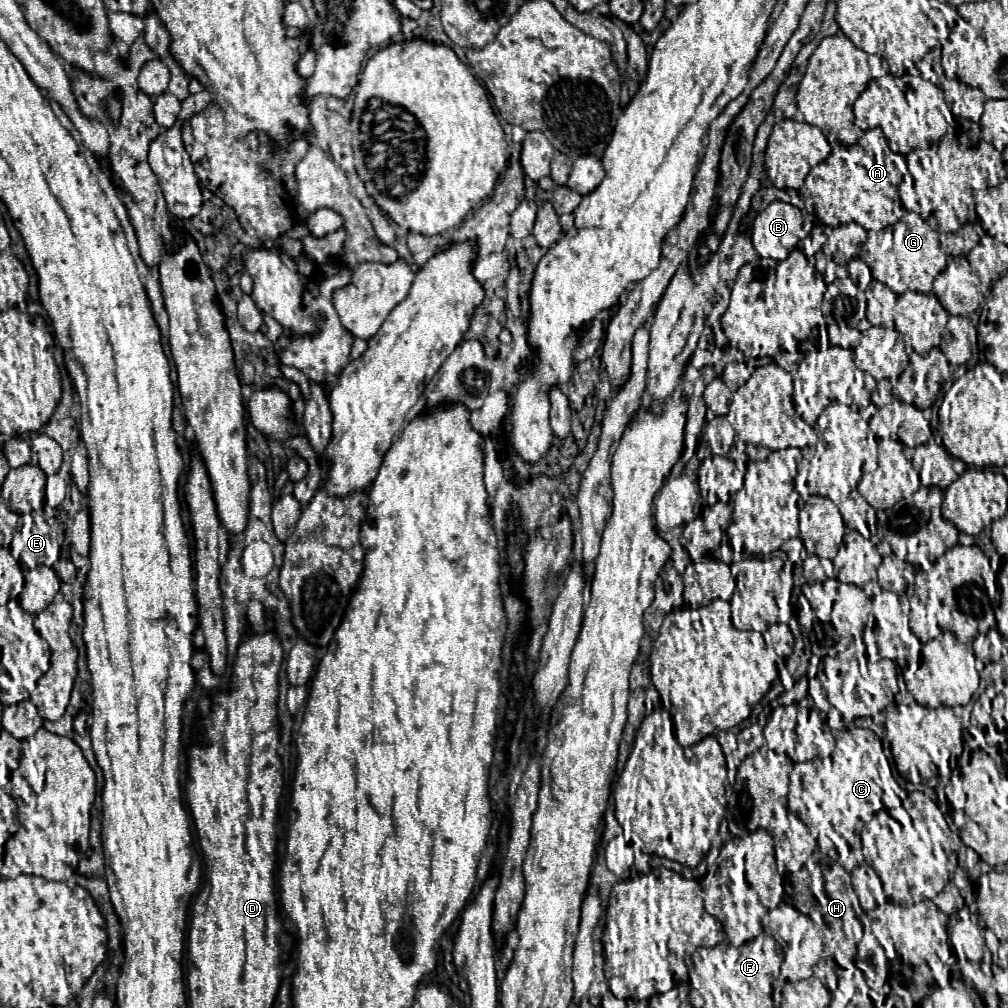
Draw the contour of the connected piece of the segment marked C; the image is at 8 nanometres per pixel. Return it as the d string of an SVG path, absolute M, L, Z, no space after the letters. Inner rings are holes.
M855 727L854 734L850 730L842 730L836 738L836 748L829 758L815 758L811 761L795 763L790 774L790 794L788 794L788 808L808 826L810 834L818 840L818 850L840 864L846 872L864 864L862 858L862 842L860 832L864 824L878 812L878 810L896 808L902 805L901 798L895 790L902 790L898 785L892 768L885 756L881 740L870 730Z

